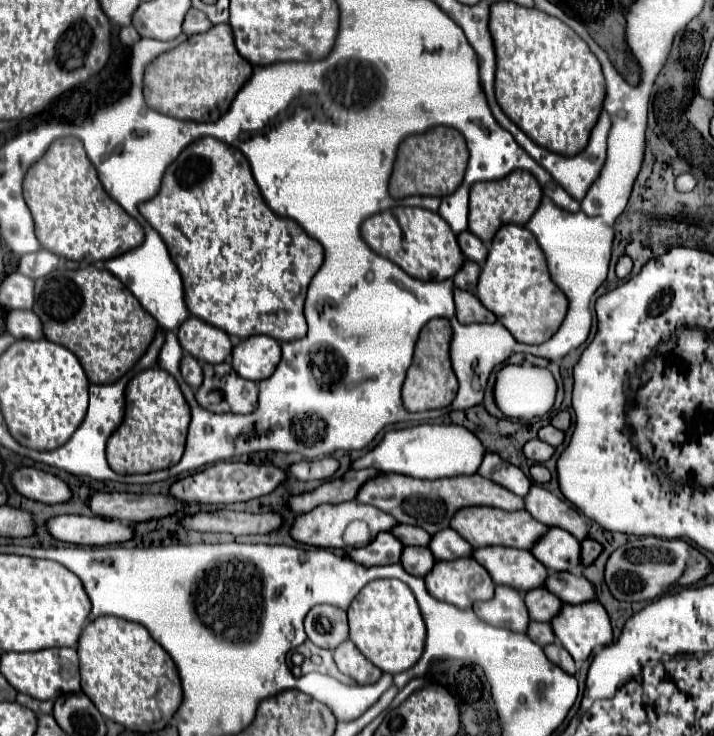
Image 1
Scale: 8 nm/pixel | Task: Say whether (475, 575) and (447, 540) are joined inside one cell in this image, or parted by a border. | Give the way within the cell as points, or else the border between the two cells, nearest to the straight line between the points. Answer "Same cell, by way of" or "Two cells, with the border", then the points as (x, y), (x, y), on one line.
Two cells, with the border (436, 560), (450, 561), (457, 560), (459, 559), (459, 557), (472, 557)

